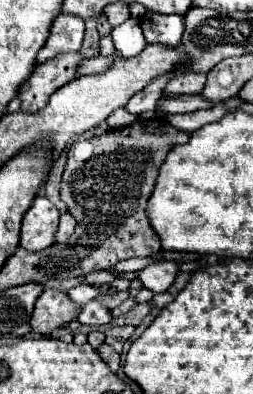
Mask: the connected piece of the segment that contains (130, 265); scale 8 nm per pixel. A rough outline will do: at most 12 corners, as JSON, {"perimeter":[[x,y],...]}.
{"perimeter":[[132,258],[114,264],[108,272],[138,272],[160,258]]}

